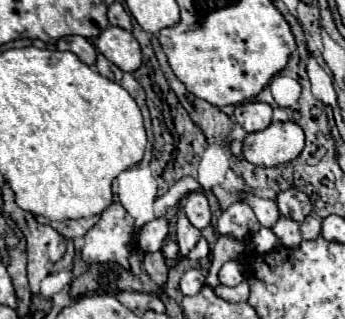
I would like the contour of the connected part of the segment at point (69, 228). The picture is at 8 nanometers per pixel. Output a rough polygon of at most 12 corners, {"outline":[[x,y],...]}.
{"outline":[[43,216],[37,222],[49,224],[63,238],[81,238],[99,216],[53,222]]}

